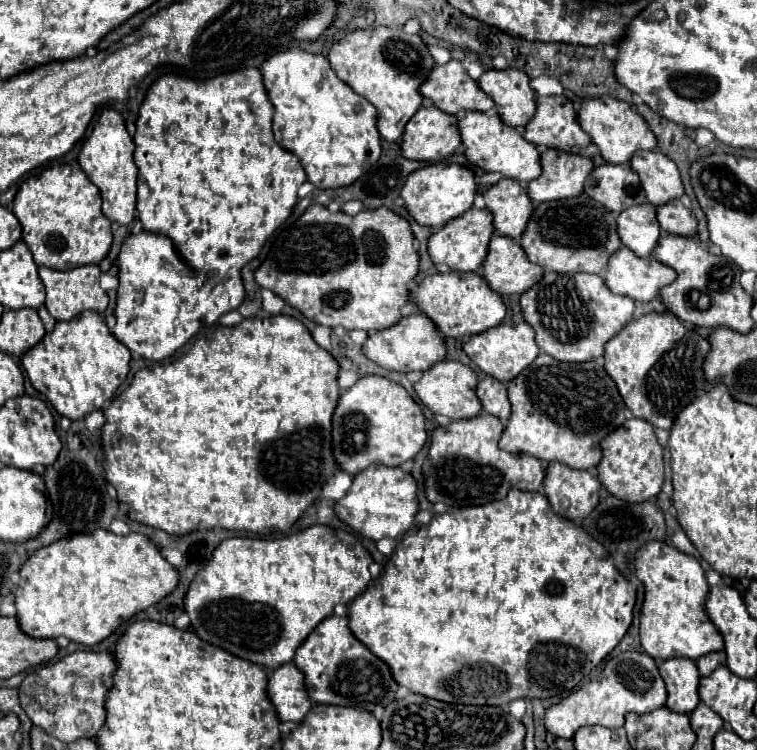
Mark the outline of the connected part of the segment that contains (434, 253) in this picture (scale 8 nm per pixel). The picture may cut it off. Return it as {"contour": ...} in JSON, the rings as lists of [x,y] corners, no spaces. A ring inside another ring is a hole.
{"contour":[[[467,210],[463,216],[457,216],[449,220],[441,230],[431,234],[427,242],[427,252],[433,260],[433,264],[445,264],[451,270],[457,272],[477,272],[487,256],[487,244],[493,234],[493,216],[489,216],[489,210]]]}

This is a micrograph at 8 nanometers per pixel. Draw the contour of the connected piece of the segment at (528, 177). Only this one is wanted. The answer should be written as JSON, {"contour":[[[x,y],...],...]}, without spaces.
{"contour":[[[465,112],[465,116],[457,122],[461,144],[465,148],[465,158],[487,172],[499,172],[505,178],[517,180],[521,186],[527,186],[531,180],[539,178],[541,164],[539,164],[539,152],[533,144],[529,144],[519,130],[505,126],[497,114],[487,112]]]}

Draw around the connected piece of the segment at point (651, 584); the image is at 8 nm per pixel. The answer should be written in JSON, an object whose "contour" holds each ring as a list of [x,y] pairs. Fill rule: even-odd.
{"contour":[[[649,542],[645,548],[637,550],[635,556],[635,576],[645,586],[645,598],[641,606],[639,638],[643,650],[657,662],[667,658],[691,658],[697,660],[709,652],[723,650],[723,636],[713,628],[707,618],[703,604],[709,592],[705,572],[701,562],[667,542]]]}

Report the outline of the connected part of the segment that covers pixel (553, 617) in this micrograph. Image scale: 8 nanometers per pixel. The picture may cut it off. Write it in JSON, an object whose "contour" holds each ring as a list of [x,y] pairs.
{"contour":[[[511,488],[507,498],[495,500],[483,506],[469,508],[449,508],[445,514],[431,518],[429,524],[415,532],[405,534],[395,546],[393,554],[385,562],[385,570],[375,578],[369,588],[357,596],[349,606],[349,628],[353,636],[365,644],[373,654],[377,654],[393,672],[393,680],[399,686],[409,688],[413,694],[435,698],[449,704],[475,704],[475,706],[499,706],[517,698],[553,698],[571,692],[625,636],[633,620],[635,588],[613,568],[605,548],[595,542],[583,528],[557,516],[547,498],[539,492],[521,492]]]}

